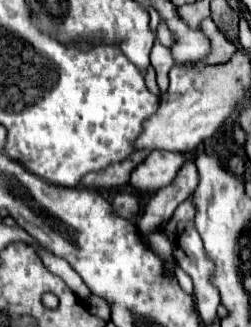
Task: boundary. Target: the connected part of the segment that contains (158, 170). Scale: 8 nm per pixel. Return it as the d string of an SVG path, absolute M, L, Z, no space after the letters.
M153 150L139 166L135 166L135 170L131 172L129 184L143 192L155 192L155 190L167 186L175 178L175 174L177 174L179 166L183 166L183 162L185 162L183 154Z

